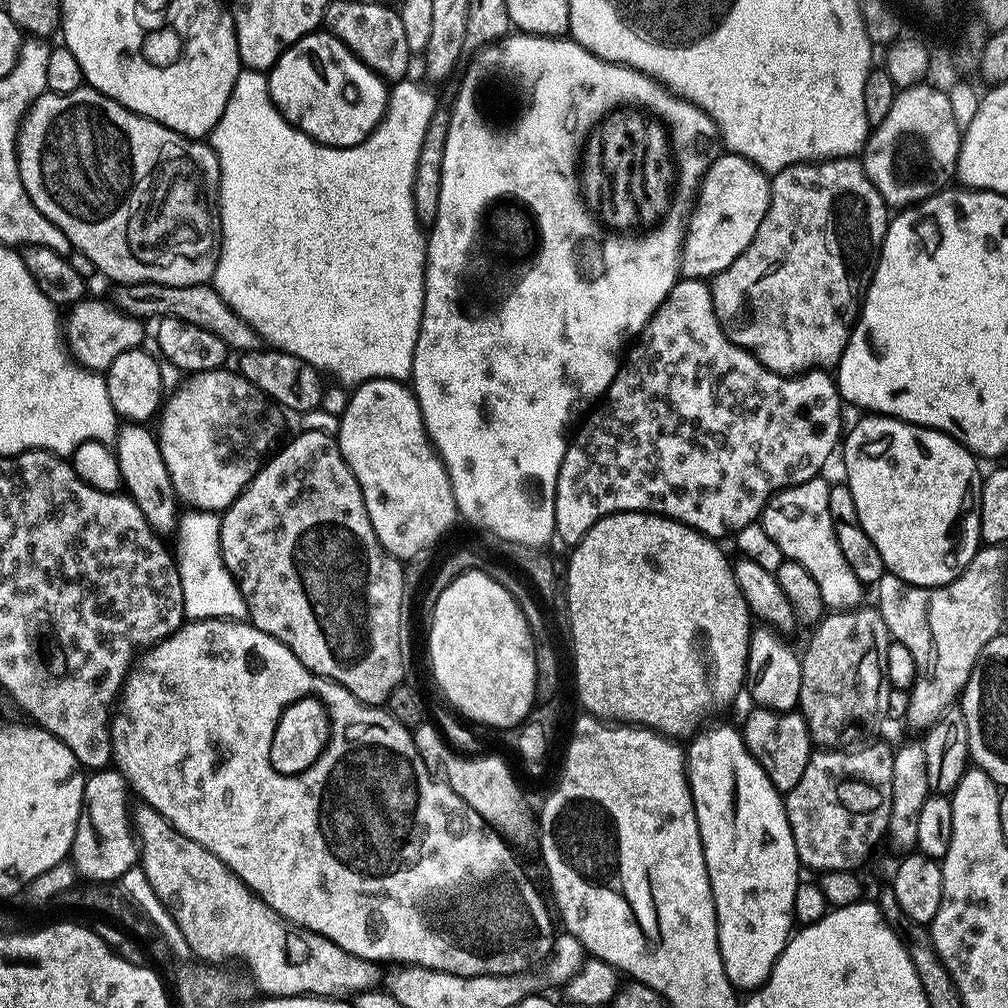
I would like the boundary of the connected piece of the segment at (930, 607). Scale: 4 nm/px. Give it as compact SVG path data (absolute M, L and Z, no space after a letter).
M982 546L970 558L970 562L954 578L954 582L923 588L914 586L902 578L885 574L874 585L876 592L875 603L882 614L882 622L886 622L889 637L895 643L906 646L910 655L914 657L916 667L916 680L908 692L908 714L906 724L912 728L927 730L943 712L947 712L959 701L966 682L978 662L978 654L982 654L982 646L990 642L990 638L1001 635L1000 623L1004 620L1004 604L1000 601L1000 571L1004 568L1004 551L1000 546Z

